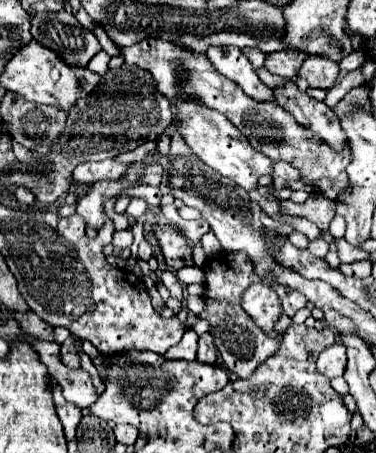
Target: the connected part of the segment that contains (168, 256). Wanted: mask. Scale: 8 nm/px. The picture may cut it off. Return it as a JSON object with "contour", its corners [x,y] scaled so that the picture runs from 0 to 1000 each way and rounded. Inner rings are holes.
{"contour":[[[407,499],[407,517],[423,530],[423,543],[434,552],[434,565],[449,592],[471,596],[476,587],[513,583],[508,547],[476,508],[460,508],[460,499]]]}

